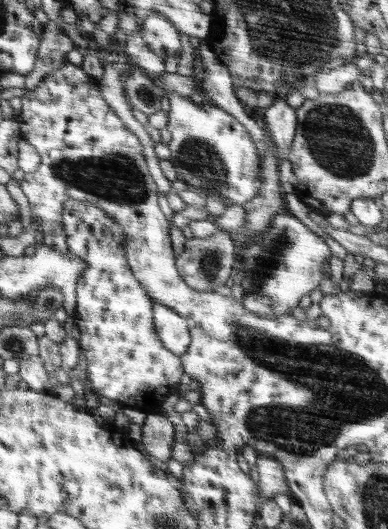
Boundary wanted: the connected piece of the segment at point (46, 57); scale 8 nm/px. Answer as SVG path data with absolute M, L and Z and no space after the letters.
M49 21L41 37L41 48L38 50L37 64L31 73L24 76L24 87L35 90L45 76L50 76L63 65L67 54L75 48L67 34L62 32L59 24Z

